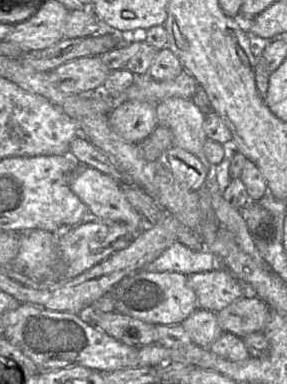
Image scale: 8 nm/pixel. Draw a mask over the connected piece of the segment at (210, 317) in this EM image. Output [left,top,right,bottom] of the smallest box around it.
[181,309,224,348]

